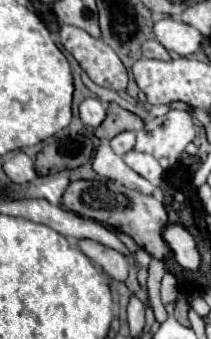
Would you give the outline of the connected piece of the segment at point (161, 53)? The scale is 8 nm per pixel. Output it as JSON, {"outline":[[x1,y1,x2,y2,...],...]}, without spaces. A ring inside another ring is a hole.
{"outline":[[147,40,143,44,143,56,145,58,157,58,157,60,169,60,169,52,157,42,157,40]]}

